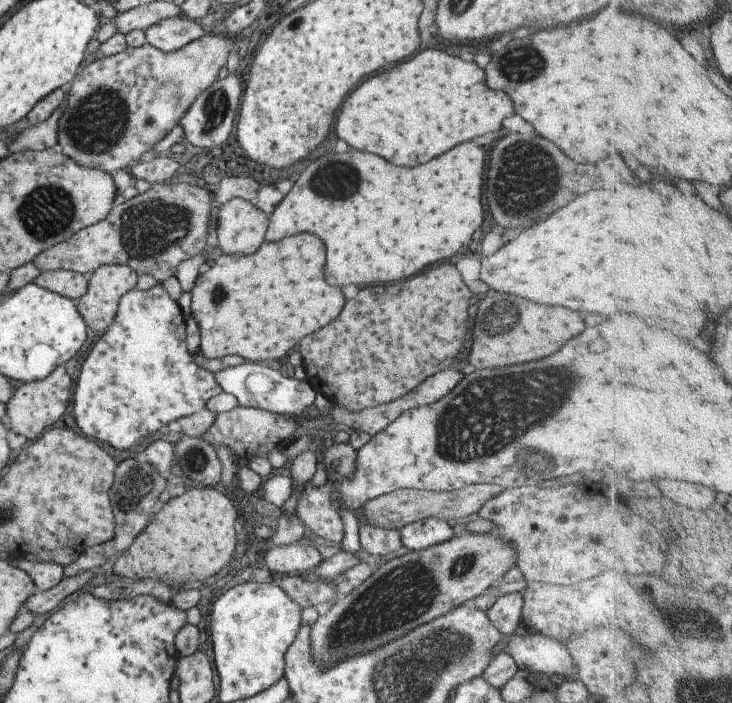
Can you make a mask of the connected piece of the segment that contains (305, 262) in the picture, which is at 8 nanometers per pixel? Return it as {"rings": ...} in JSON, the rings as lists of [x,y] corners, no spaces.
{"rings":[[[313,234],[263,242],[251,256],[220,255],[190,290],[189,314],[198,326],[198,350],[205,358],[227,354],[253,362],[285,356],[305,334],[329,324],[343,308],[343,296],[323,280],[325,248]]]}

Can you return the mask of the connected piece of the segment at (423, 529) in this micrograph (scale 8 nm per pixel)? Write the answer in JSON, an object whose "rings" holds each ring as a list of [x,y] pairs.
{"rings":[[[435,518],[415,521],[400,528],[400,541],[411,551],[426,549],[455,537],[451,524]]]}

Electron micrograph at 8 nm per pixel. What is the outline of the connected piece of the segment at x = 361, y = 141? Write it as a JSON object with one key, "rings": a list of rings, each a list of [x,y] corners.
{"rings":[[[423,50],[413,58],[361,82],[342,100],[333,132],[338,139],[355,150],[371,152],[397,166],[417,166],[429,162],[431,158],[447,152],[461,142],[495,132],[501,126],[501,120],[511,114],[513,108],[509,98],[503,92],[495,92],[485,86],[483,70],[479,66],[445,54],[443,50]]]}

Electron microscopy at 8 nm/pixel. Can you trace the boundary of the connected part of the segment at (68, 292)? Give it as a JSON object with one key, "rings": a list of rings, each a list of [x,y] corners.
{"rings":[[[65,269],[39,272],[32,280],[37,286],[73,301],[77,301],[85,292],[87,286],[86,281],[86,276],[75,271],[67,272]]]}

